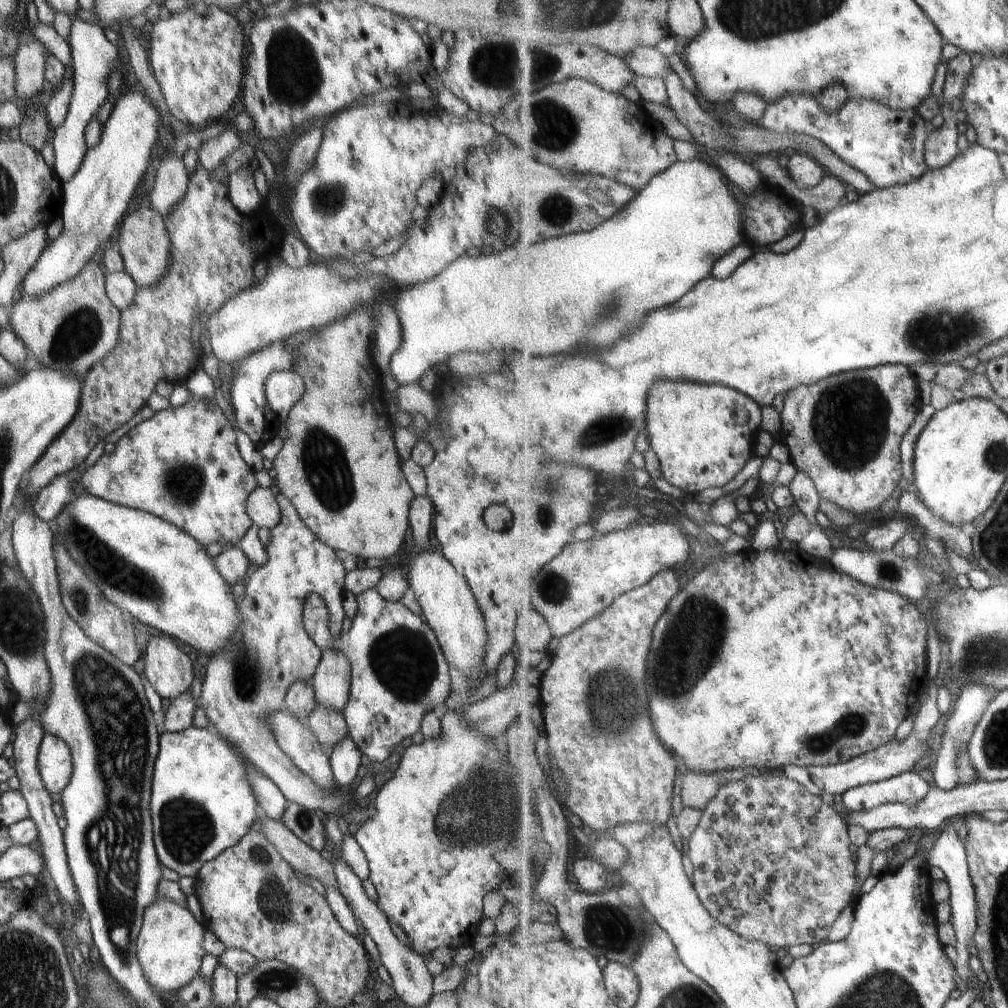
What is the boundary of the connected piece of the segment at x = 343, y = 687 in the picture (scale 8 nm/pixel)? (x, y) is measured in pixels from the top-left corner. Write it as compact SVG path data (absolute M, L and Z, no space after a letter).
M326 649L313 674L316 703L335 708L343 714L351 685L351 666L342 651Z

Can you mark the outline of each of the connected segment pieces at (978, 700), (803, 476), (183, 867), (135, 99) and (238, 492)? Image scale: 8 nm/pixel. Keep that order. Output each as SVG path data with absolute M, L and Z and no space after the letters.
M974 685L971 687L964 687L963 693L959 696L955 711L944 726L945 733L938 734L935 742L936 764L933 770L934 782L937 786L943 788L945 791L954 790L961 784L960 774L960 760L966 751L969 750L969 744L973 739L976 728L982 722L988 705L1000 694L1000 691L987 685Z
M797 469L796 475L790 485L797 500L796 503L800 511L806 514L811 529L816 527L818 524L816 514L820 510L822 497L821 493L818 492L818 487L814 479L807 472Z
M190 727L182 732L168 733L163 732L159 736L159 753L155 760L153 768L153 779L151 786L151 819L153 822L153 841L157 852L157 857L161 862L162 866L170 868L177 872L180 877L188 876L188 878L195 878L200 867L205 862L212 860L215 856L218 856L223 850L228 847L233 847L235 844L240 842L243 836L252 828L252 824L257 820L257 803L256 797L254 796L249 776L247 775L247 768L245 765L244 756L237 751L237 748L233 747L225 738L222 738L218 732L211 733L207 728Z
M126 92L118 98L107 121L101 126L102 134L98 144L86 151L84 160L75 175L63 184L63 200L59 207L59 215L63 220L63 230L59 236L50 241L38 257L36 264L26 273L22 283L22 298L40 299L52 289L67 283L80 274L86 263L92 261L95 252L106 243L121 224L122 217L128 210L130 200L135 196L139 183L150 162L152 148L160 137L160 114L150 102L145 92Z
M194 398L179 408L170 406L167 409L156 411L151 419L138 423L137 426L120 438L115 446L109 447L93 466L89 466L86 469L86 472L82 475L82 484L84 484L84 488L86 488L87 492L95 497L123 507L130 507L131 509L144 511L168 521L170 524L187 532L188 535L192 536L192 538L197 540L203 547L211 542L220 543L221 546L235 546L253 524L246 512L246 503L248 495L258 487L254 474L255 471L252 470L249 467L249 464L246 464L246 461L240 456L234 426L232 422L224 416L220 404L216 401L211 403Z

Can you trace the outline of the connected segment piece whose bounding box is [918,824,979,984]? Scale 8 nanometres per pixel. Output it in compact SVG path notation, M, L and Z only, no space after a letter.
M950 824L945 829L931 850L925 851L923 849L918 851L922 851L929 858L930 866L940 867L947 874L946 880L950 884L951 889L950 904L952 905L952 915L950 922L953 924L958 940L956 947L958 958L955 966L963 982L967 984L968 978L973 973L972 969L970 969L970 958L972 958L970 944L974 942L979 929L977 885L972 878L971 868L969 867L969 854L966 843L960 840L960 836L958 836L957 830L959 828L953 827Z

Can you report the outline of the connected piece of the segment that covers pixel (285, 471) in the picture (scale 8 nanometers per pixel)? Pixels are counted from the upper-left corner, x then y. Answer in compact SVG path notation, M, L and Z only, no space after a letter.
M372 305L370 307L360 307L345 319L326 325L317 329L319 332L312 336L310 340L302 343L296 348L297 358L295 364L291 367L302 377L305 384L305 393L303 397L292 407L288 413L288 418L284 424L288 431L288 438L283 441L283 447L273 460L274 468L271 472L274 479L274 490L282 493L296 507L298 514L304 521L304 524L324 543L334 550L344 550L352 556L363 557L367 560L386 560L394 556L400 546L406 530L408 530L408 513L412 499L415 497L413 490L410 488L406 477L402 472L402 460L400 460L395 442L393 441L393 426L391 422L388 403L384 400L383 392L386 390L381 370L376 364L373 357L373 322L372 322Z

